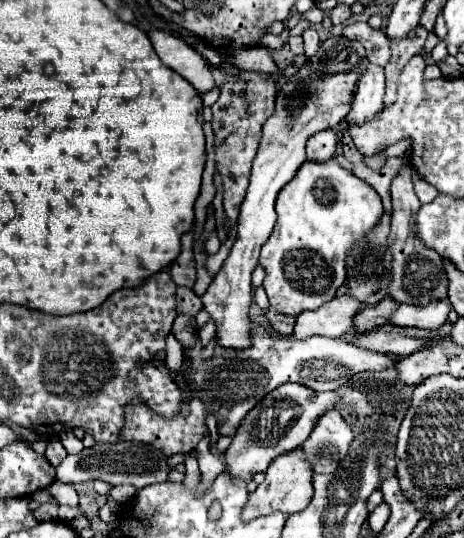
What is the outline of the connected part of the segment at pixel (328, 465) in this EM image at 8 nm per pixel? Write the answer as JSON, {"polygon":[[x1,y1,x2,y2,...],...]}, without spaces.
{"polygon":[[329,410,317,420,317,426,303,444,313,472,335,472,353,440,353,430,337,410]]}

